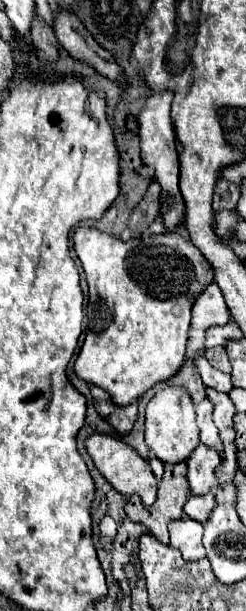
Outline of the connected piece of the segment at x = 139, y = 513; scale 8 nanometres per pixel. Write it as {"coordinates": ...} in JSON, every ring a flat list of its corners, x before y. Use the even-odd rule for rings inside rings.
{"coordinates":[[178,462,176,466,164,464,164,476,162,476,162,480,158,484,158,498,156,498,156,502,152,506,144,506,140,502,138,494,132,494,128,498,128,502,126,502,126,514,128,514,128,518,132,522,144,524,146,530,156,540,160,540,162,544,168,544,168,522,184,516,184,504,190,498,190,494,188,494,188,480,184,478,184,474,186,474,186,462]]}

